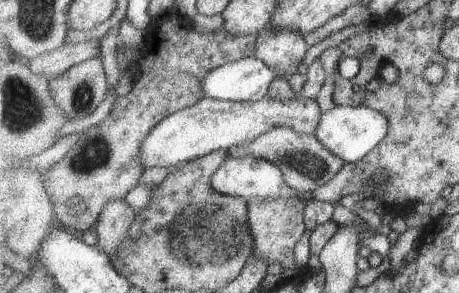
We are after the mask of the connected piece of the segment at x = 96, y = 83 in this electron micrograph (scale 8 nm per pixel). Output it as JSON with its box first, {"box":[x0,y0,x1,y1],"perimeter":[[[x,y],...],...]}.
{"box":[49,57,108,120],"perimeter":[[[95,57],[72,66],[66,73],[49,80],[56,105],[70,120],[94,113],[108,95],[108,81],[102,59]]]}

